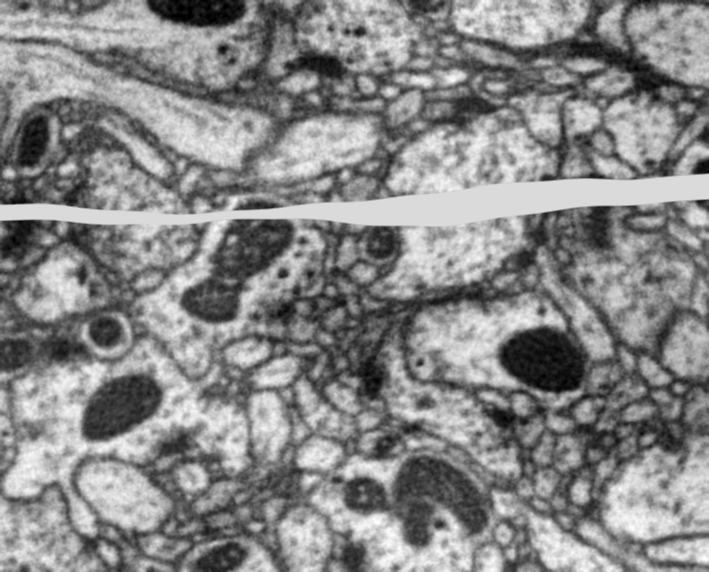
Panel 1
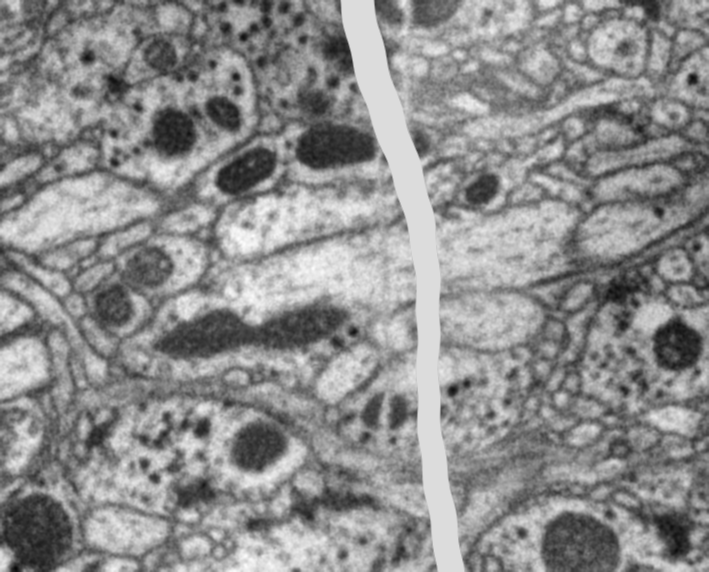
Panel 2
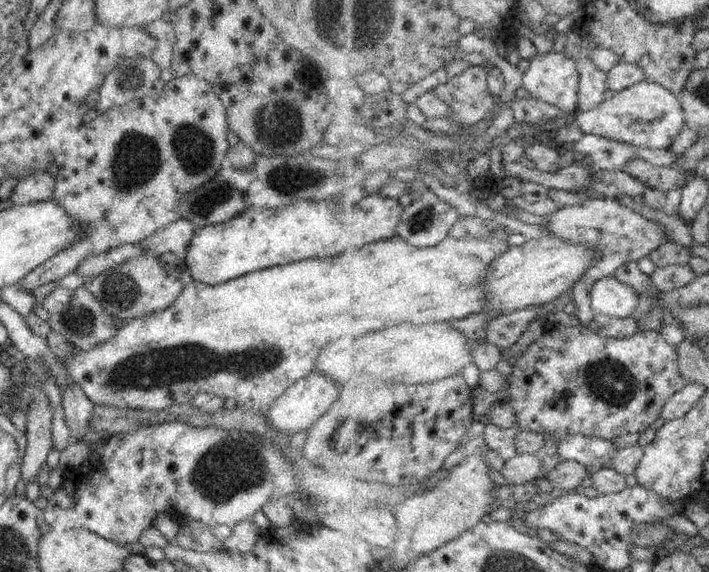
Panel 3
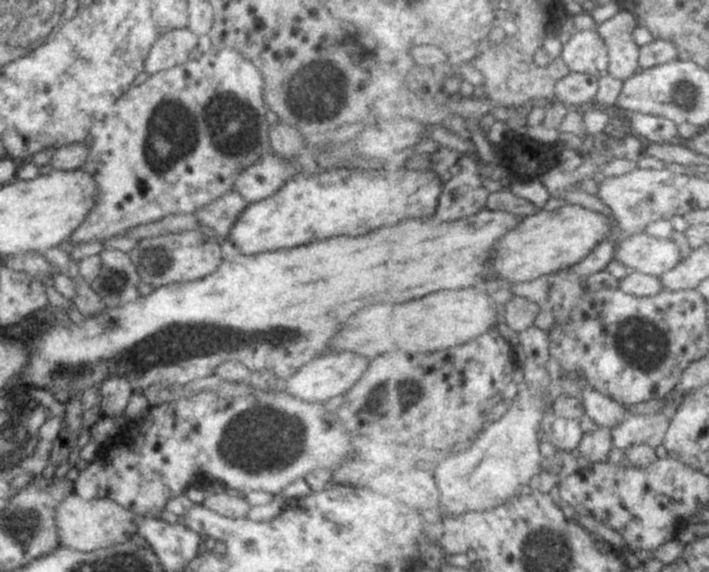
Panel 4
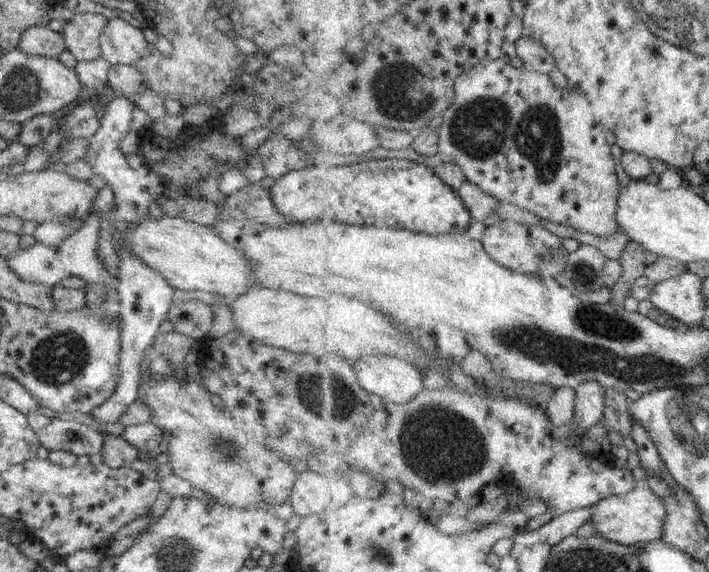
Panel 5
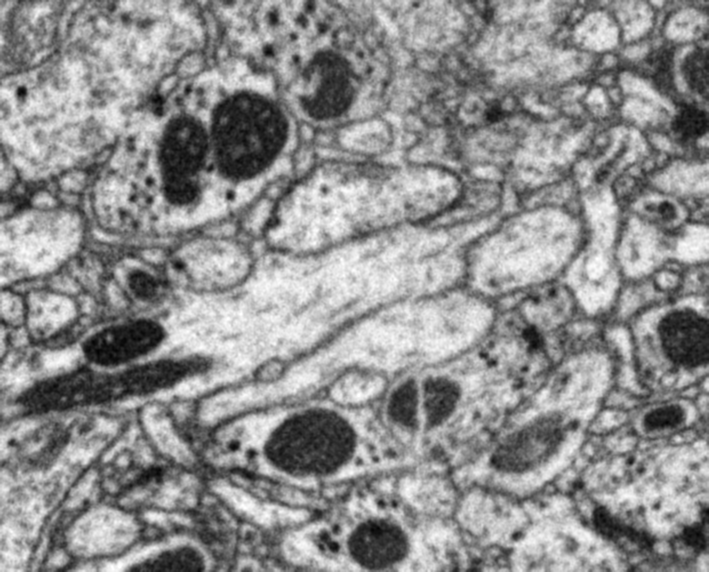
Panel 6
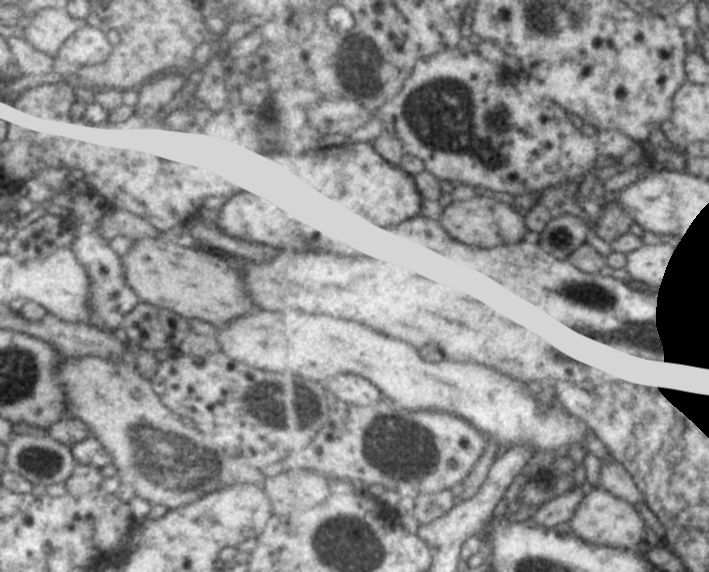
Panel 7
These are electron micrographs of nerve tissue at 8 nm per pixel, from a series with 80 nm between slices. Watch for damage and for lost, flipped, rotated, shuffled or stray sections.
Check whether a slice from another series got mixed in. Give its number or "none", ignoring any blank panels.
1

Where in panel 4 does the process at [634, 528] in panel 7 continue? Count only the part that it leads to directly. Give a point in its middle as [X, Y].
[88, 525]

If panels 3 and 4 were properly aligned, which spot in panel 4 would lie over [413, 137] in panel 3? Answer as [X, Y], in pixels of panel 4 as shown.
[460, 110]

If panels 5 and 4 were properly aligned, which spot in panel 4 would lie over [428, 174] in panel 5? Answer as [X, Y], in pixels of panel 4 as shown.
[286, 185]

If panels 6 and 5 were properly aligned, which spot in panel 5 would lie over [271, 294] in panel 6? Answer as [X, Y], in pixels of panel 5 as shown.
[464, 270]

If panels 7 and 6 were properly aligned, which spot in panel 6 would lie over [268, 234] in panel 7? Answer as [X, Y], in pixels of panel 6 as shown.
[422, 208]

